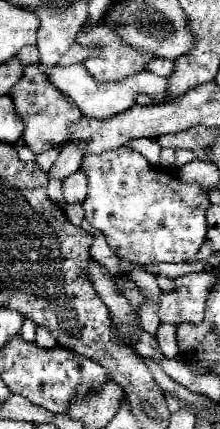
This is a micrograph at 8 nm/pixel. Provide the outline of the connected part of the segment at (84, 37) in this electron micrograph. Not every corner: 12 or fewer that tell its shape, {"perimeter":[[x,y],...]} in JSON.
{"perimeter":[[97,21],[77,43],[101,45],[83,65],[95,81],[121,81],[143,71],[151,53],[117,41]]}

